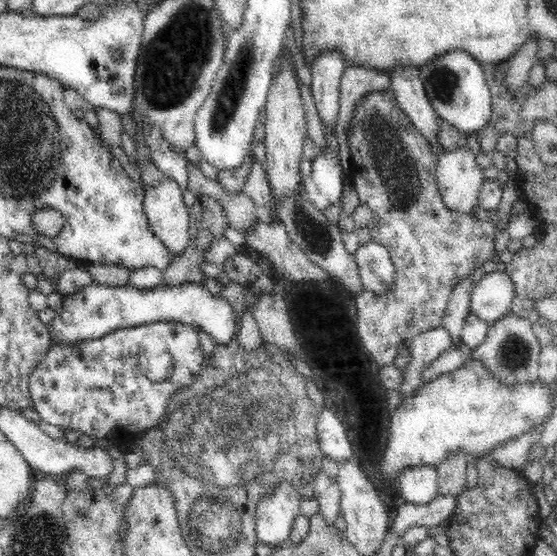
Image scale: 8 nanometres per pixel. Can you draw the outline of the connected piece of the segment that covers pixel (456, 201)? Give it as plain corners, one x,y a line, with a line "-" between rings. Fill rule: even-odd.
465,144
454,150
443,150
437,158
437,187
443,202
451,210
473,213
486,180
475,154

